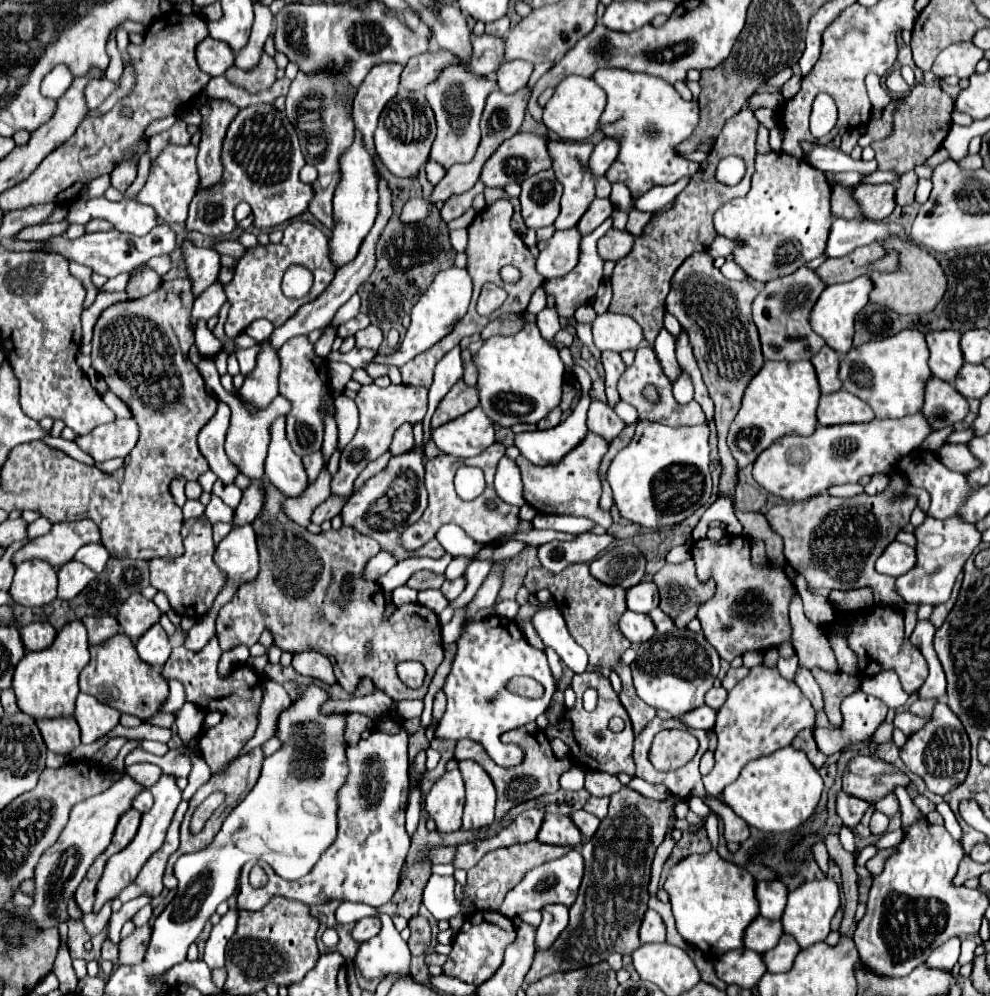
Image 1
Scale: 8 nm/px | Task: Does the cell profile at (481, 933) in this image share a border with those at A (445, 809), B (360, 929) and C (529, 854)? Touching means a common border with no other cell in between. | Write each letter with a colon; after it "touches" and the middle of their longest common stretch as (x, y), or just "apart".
A: apart
B: apart
C: touches (486, 909)

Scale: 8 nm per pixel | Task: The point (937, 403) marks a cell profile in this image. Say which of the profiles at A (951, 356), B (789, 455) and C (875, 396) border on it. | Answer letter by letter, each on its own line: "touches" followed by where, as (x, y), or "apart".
A: touches (942, 379)
B: touches (928, 421)
C: touches (924, 394)

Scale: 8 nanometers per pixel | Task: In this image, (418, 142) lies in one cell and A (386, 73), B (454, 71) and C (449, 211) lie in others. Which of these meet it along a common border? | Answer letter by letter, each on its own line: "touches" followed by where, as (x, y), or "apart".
A: touches (377, 124)
B: touches (435, 123)
C: apart

